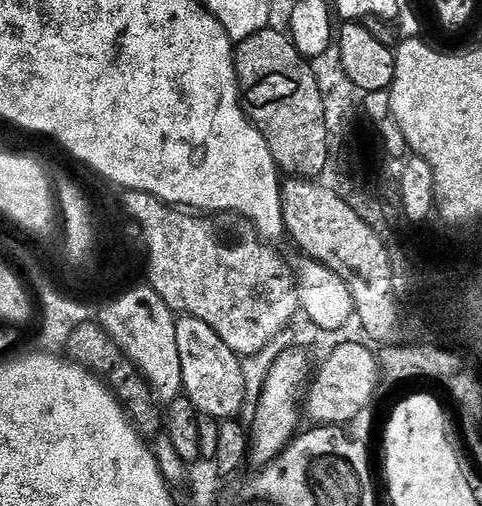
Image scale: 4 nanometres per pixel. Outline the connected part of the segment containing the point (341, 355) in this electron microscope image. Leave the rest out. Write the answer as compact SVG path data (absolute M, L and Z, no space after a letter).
M365 343L343 344L336 348L326 360L318 366L318 374L306 396L306 414L313 423L320 426L346 426L360 410L371 405L371 398L378 388L377 355Z

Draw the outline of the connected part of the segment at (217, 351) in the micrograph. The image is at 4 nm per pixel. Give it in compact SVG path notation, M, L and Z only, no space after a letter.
M179 315L175 324L175 341L182 363L182 390L195 406L199 415L215 419L217 422L231 421L244 404L248 389L242 370L241 357L226 346L226 342L214 330L193 316Z

